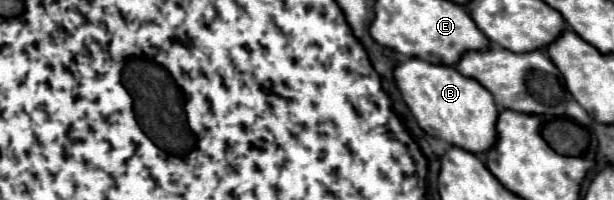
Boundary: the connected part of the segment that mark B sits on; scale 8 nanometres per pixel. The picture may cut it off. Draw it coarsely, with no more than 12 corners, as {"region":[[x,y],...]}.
{"region":[[408,59],[394,79],[428,135],[486,153],[492,93],[454,67]]}

